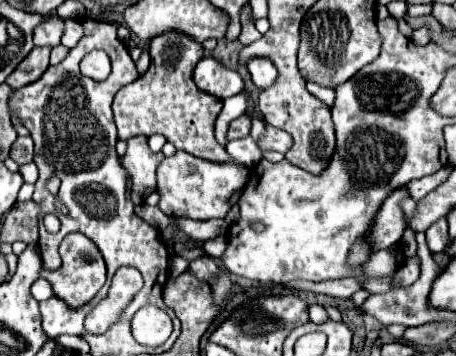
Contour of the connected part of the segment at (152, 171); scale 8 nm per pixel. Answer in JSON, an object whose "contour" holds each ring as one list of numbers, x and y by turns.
{"contour":[[134,136,126,140,128,150,122,158,122,166,132,180,132,202,142,204,156,188,156,168,164,160,162,152,152,152,148,148,146,136]]}

